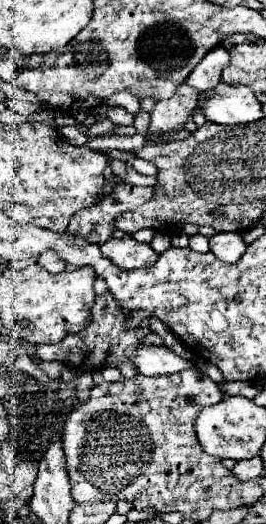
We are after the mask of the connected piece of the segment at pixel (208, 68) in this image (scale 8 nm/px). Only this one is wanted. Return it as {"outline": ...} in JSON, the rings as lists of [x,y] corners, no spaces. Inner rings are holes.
{"outline":[[[216,47],[210,53],[206,53],[206,57],[200,61],[200,65],[190,73],[186,83],[200,93],[208,91],[220,83],[222,71],[228,67],[228,63],[230,63],[228,51],[224,47]]]}

